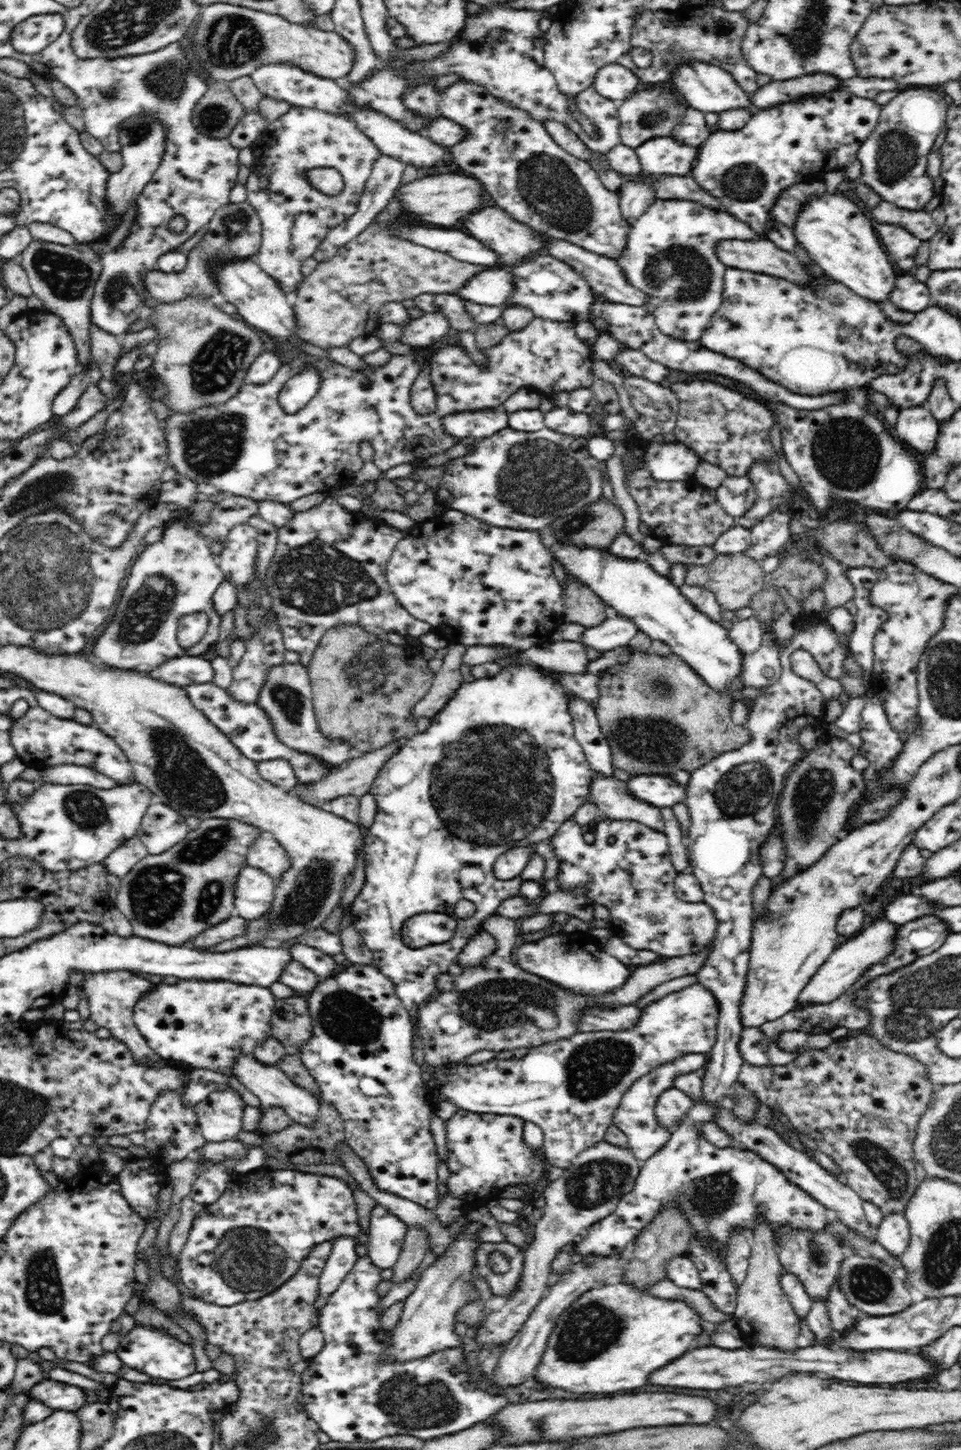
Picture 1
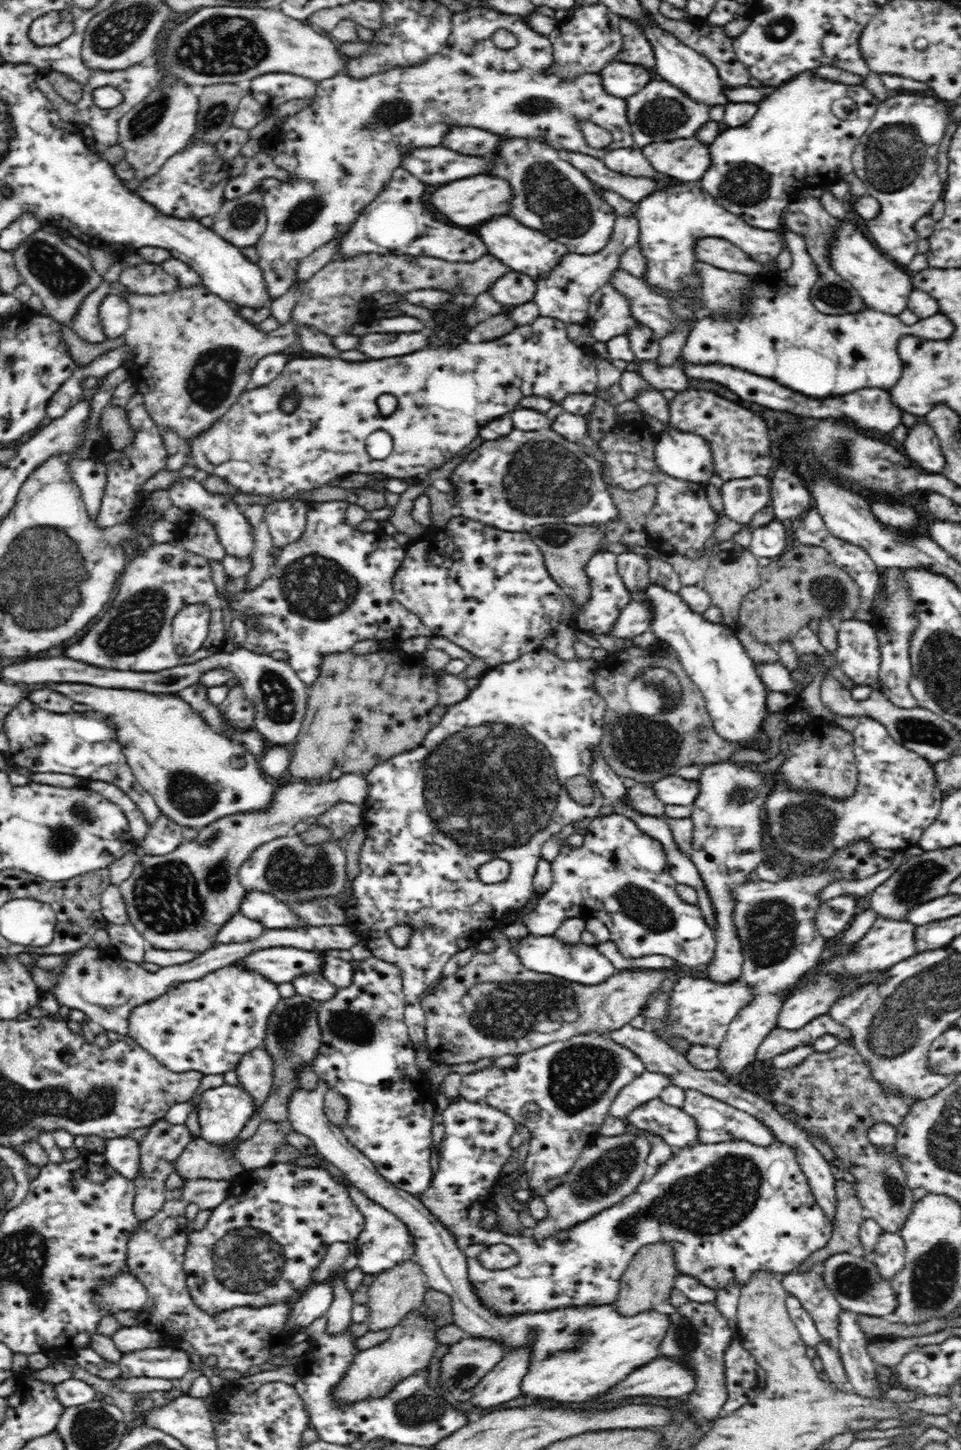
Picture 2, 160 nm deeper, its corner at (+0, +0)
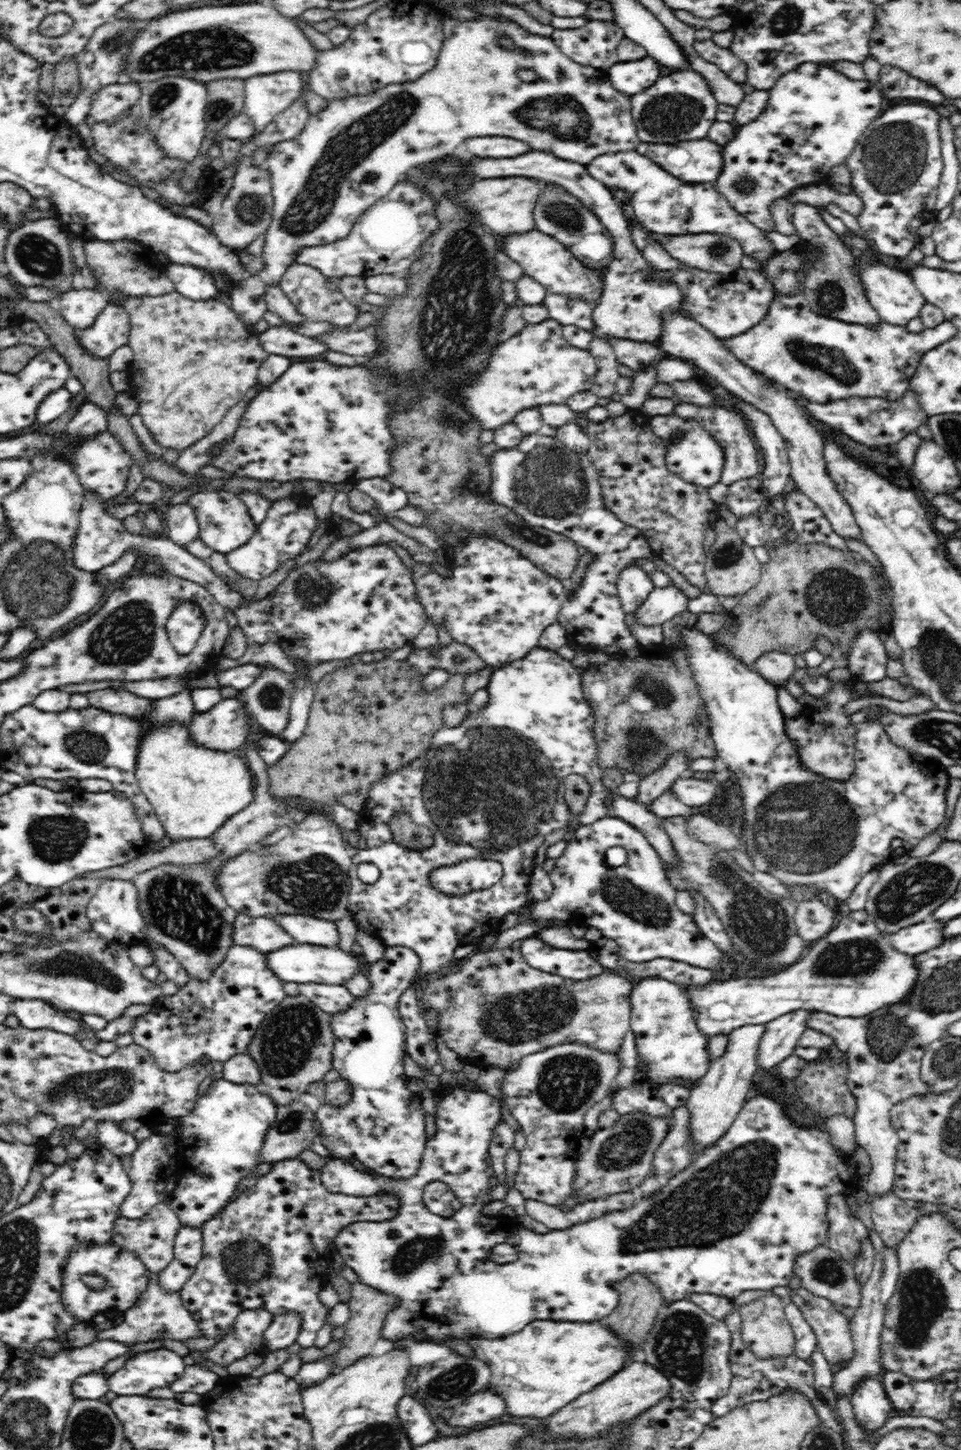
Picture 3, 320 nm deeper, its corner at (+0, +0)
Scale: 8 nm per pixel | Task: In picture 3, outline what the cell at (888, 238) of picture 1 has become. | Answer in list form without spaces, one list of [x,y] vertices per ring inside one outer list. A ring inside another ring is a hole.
[[[910,102],[888,108],[879,118],[874,119],[864,130],[852,154],[845,160],[851,174],[851,188],[862,199],[862,212],[856,216],[865,232],[865,238],[874,242],[879,254],[894,256],[901,260],[919,245],[918,230],[926,218],[932,218],[938,194],[941,174],[944,168],[941,155],[939,122],[942,116],[934,106]]]

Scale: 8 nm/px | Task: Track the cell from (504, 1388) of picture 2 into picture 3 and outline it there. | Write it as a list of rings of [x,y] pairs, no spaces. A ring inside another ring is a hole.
[[[486,1386],[484,1391],[473,1394],[466,1402],[453,1408],[452,1416],[446,1420],[453,1427],[464,1427],[468,1430],[483,1429],[497,1423],[505,1414],[504,1399]]]

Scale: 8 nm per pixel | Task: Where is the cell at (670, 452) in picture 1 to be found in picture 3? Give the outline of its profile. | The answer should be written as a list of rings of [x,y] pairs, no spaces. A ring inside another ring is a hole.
[[[675,412],[666,415],[656,415],[649,419],[649,425],[652,432],[660,438],[668,438],[670,431],[682,430],[683,437],[678,439],[678,442],[668,446],[668,454],[666,454],[665,464],[668,471],[685,482],[702,486],[710,489],[717,483],[721,482],[722,472],[726,456],[722,447],[716,441],[712,434],[710,434],[703,424],[696,418],[682,418]]]

